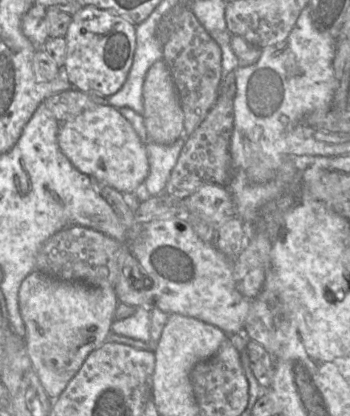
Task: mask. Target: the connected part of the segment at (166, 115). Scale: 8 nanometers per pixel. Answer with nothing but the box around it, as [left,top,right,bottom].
[141,61,184,145]

